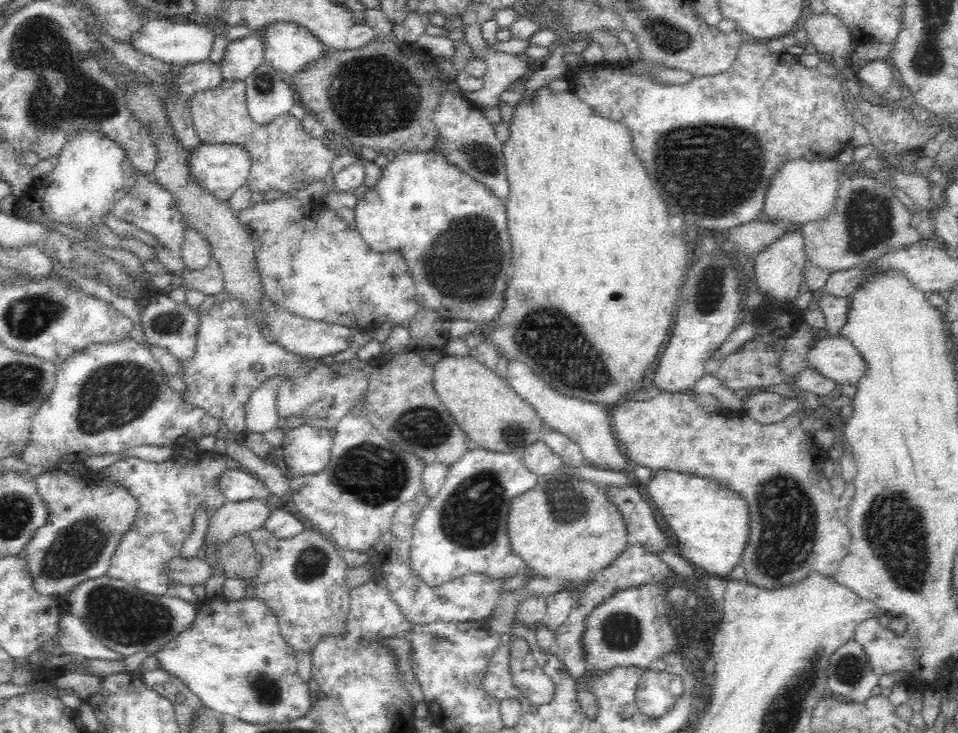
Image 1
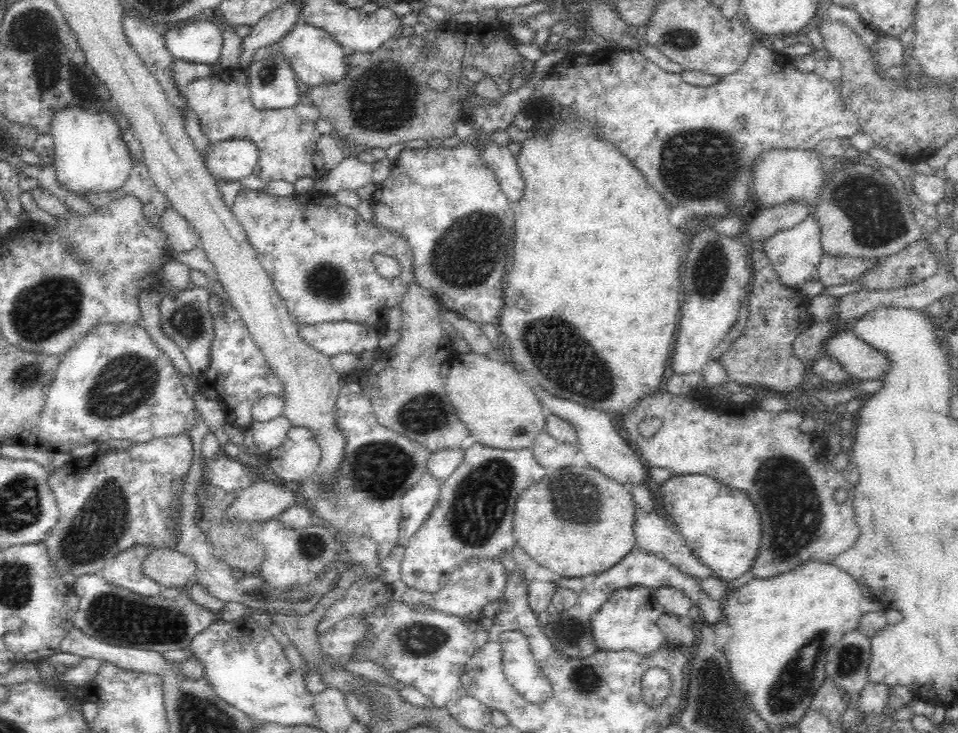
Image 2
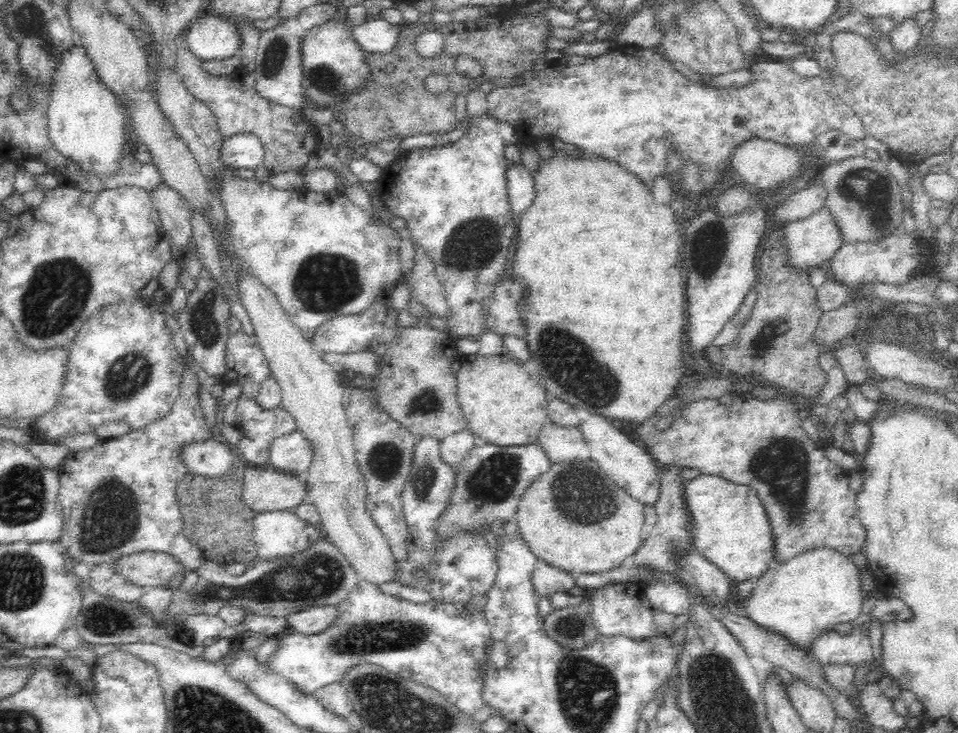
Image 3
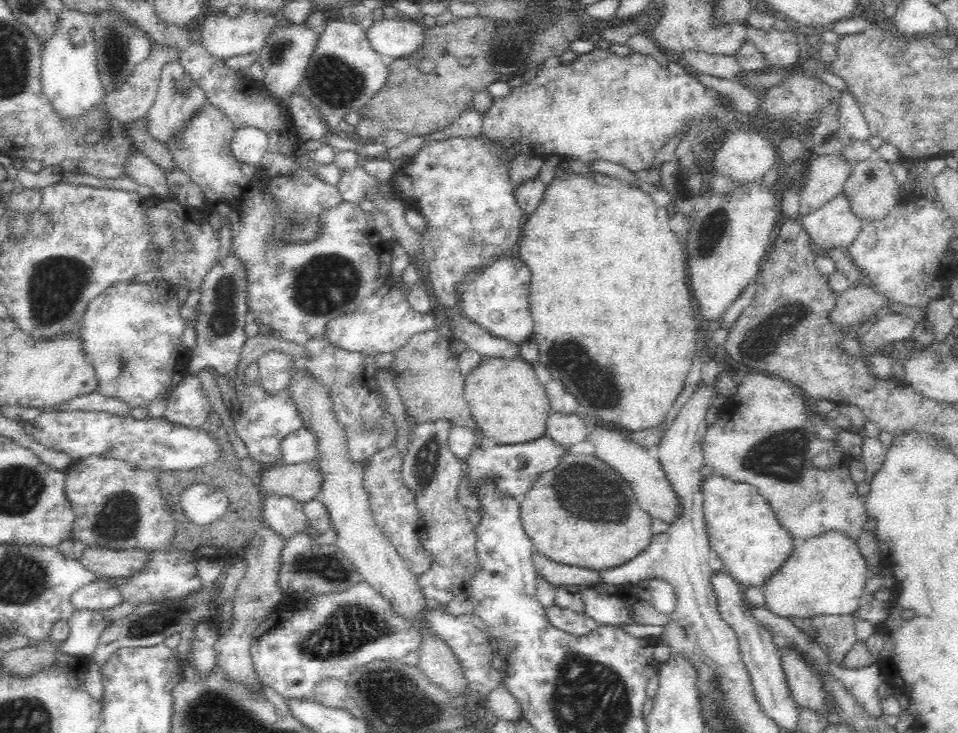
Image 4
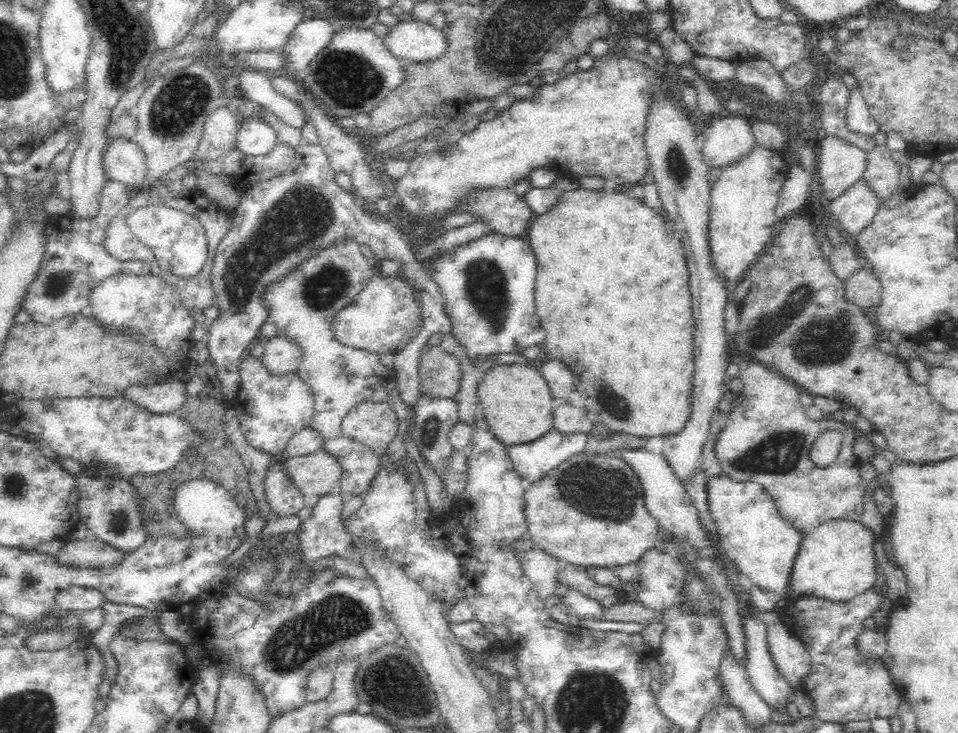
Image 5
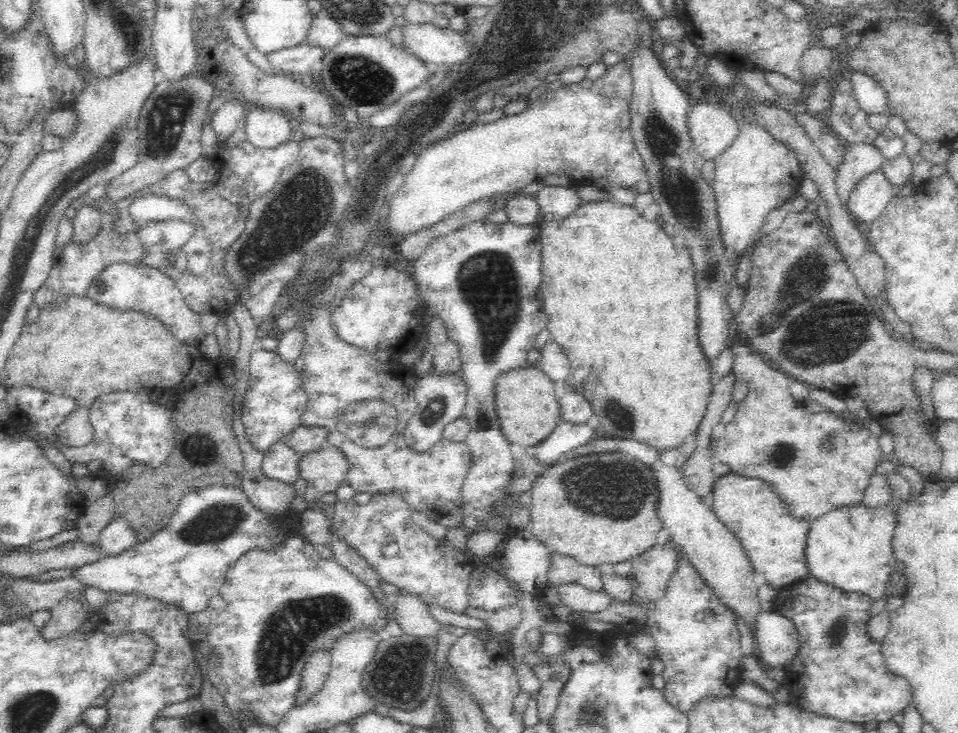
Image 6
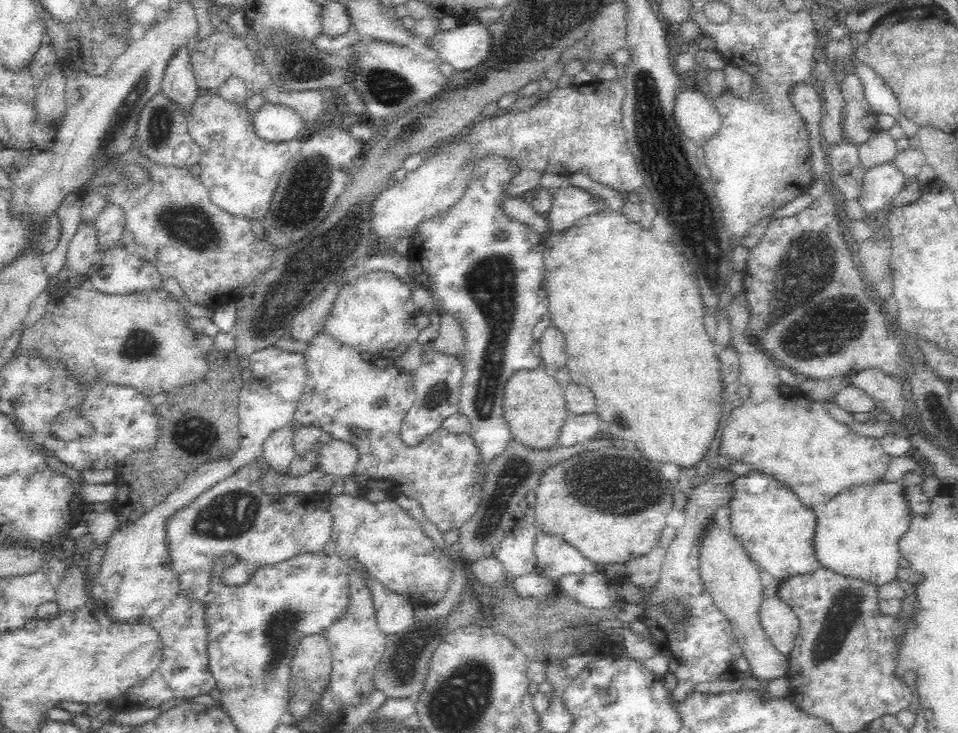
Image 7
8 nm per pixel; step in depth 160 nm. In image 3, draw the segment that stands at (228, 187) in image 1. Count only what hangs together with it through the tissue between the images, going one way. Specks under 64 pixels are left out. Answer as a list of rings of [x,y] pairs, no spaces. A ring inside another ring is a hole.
[[[252,132],[229,136],[222,145],[223,159],[234,168],[255,169],[263,163],[262,141]]]

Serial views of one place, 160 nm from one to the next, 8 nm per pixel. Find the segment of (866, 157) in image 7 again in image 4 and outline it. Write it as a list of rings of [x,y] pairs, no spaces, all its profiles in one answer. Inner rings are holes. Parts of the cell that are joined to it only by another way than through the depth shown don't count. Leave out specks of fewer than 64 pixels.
[[[839,150],[818,154],[808,164],[806,182],[800,190],[800,215],[820,208],[826,201],[843,192],[856,161],[844,156]]]

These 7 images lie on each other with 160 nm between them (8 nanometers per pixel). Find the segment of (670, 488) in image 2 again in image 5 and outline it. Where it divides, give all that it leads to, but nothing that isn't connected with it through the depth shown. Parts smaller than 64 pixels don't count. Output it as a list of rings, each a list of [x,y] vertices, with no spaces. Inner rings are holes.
[[[727,475],[708,482],[708,505],[728,556],[738,565],[750,585],[767,590],[777,599],[791,595],[791,580],[804,532],[780,516],[772,496],[758,482],[739,482]]]

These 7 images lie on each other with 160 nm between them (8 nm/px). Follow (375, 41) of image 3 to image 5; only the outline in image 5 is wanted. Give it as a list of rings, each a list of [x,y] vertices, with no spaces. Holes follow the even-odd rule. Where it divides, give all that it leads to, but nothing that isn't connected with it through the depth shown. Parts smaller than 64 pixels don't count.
[[[404,19],[390,29],[386,47],[409,64],[432,63],[450,52],[450,40],[432,24]]]

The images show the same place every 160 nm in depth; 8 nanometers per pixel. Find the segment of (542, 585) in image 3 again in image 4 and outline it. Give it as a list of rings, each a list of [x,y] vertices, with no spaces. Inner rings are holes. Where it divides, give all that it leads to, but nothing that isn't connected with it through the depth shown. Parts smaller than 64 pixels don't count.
[[[536,550],[532,552],[531,557],[535,570],[541,572],[544,578],[557,586],[567,586],[574,589],[582,584],[597,585],[603,582],[602,570],[560,564],[550,560],[538,551],[536,552]]]

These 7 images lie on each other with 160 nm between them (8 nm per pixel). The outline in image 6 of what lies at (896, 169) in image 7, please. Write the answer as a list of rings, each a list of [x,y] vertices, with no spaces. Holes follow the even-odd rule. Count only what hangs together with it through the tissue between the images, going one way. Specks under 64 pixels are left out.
[[[878,169],[855,184],[846,205],[867,227],[898,192],[900,190],[888,180],[886,173]]]

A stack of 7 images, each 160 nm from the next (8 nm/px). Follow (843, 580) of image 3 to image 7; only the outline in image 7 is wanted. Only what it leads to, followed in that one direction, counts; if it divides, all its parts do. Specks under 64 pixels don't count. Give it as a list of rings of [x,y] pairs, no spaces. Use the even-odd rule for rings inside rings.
[[[884,478],[878,481],[861,483],[840,490],[836,497],[818,509],[818,526],[816,528],[815,549],[821,566],[831,568],[842,574],[855,574],[869,578],[876,584],[886,584],[897,578],[900,539],[910,530],[914,520],[910,499],[908,499],[909,483],[901,480],[886,482]]]

